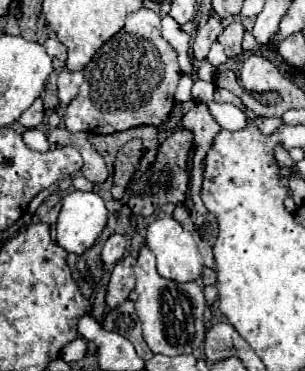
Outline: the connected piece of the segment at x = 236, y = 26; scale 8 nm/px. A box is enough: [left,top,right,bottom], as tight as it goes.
[218,19,244,57]

